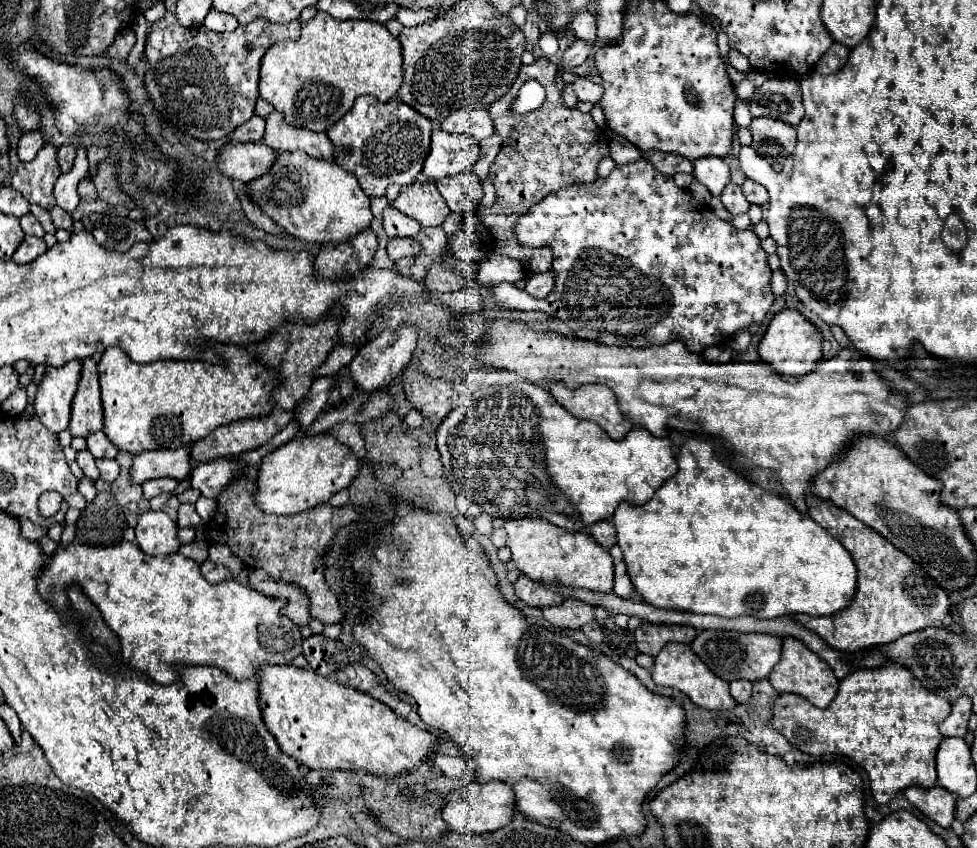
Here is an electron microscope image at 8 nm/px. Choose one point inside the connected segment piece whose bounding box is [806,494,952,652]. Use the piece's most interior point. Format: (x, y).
(894, 596)

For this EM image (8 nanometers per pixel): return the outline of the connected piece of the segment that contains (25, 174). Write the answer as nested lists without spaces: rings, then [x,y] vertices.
[[[46,144],[30,162],[20,162],[16,174],[10,184],[16,188],[30,204],[38,204],[42,208],[54,206],[54,182],[60,176],[60,168],[56,162],[56,148]]]

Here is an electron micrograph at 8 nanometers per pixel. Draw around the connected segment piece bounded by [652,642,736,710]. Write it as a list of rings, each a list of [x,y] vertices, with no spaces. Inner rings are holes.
[[[670,642],[666,644],[660,654],[656,656],[654,668],[652,668],[652,678],[660,686],[672,686],[684,692],[696,706],[708,708],[708,710],[732,710],[736,706],[736,700],[730,694],[728,682],[720,680],[716,674],[708,670],[708,666],[692,652],[688,644],[678,644]]]

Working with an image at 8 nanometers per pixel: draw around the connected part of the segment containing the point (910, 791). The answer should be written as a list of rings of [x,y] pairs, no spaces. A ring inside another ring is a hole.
[[[910,786],[910,788],[906,788],[904,794],[906,794],[908,802],[912,802],[924,816],[934,820],[942,828],[950,828],[950,824],[954,822],[956,798],[946,788],[942,788],[942,786],[932,786],[932,788]]]

